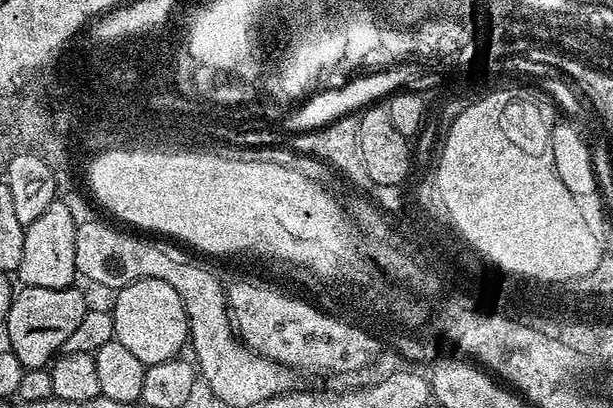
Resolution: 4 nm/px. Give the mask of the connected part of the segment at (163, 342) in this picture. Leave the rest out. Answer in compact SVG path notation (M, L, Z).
M139 279L119 288L115 295L116 304L110 307L115 339L126 345L126 349L130 349L138 361L147 365L175 359L183 352L180 351L183 347L185 350L190 336L184 302L180 299L180 294L166 285L166 281Z

